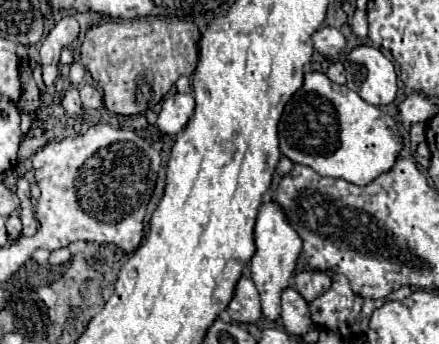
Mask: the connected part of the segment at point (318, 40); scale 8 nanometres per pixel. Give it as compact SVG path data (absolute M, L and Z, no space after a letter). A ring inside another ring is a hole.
M322 26L320 30L316 30L312 36L312 44L314 50L318 50L326 58L338 58L346 48L346 40L342 32L332 26Z

